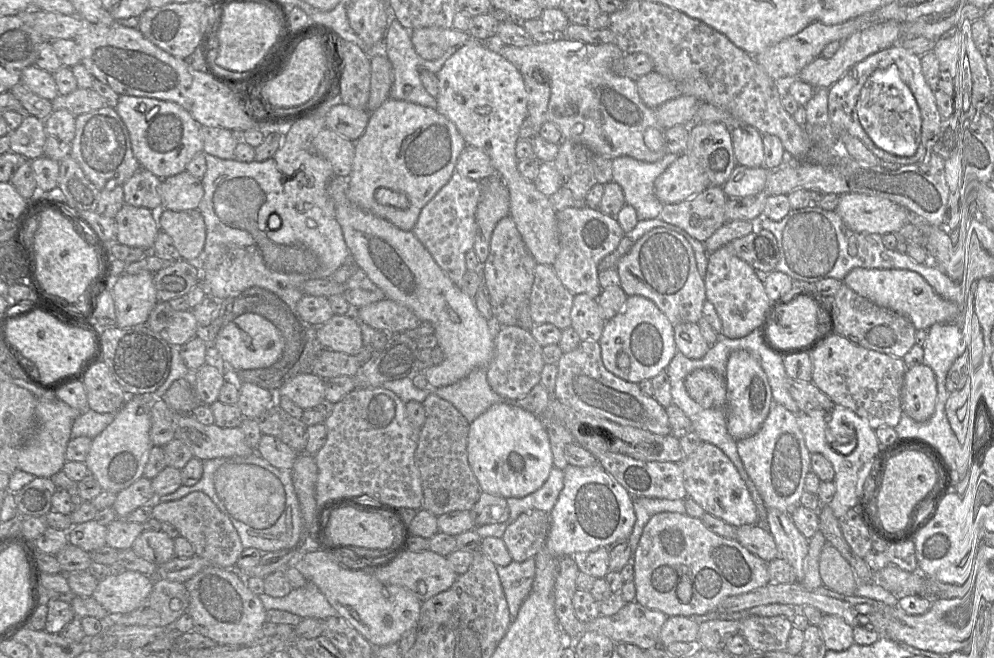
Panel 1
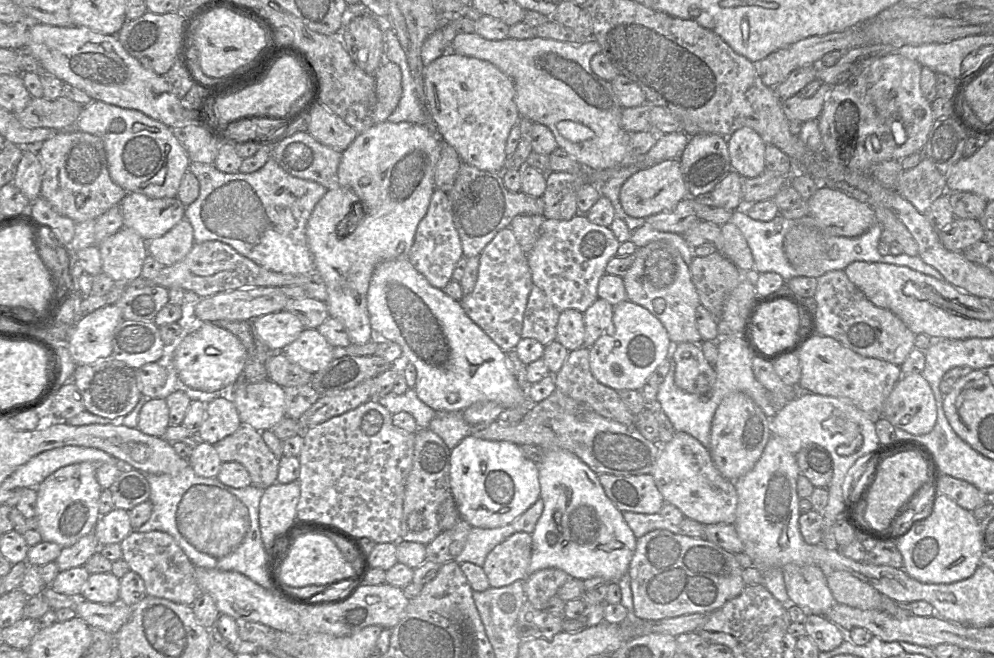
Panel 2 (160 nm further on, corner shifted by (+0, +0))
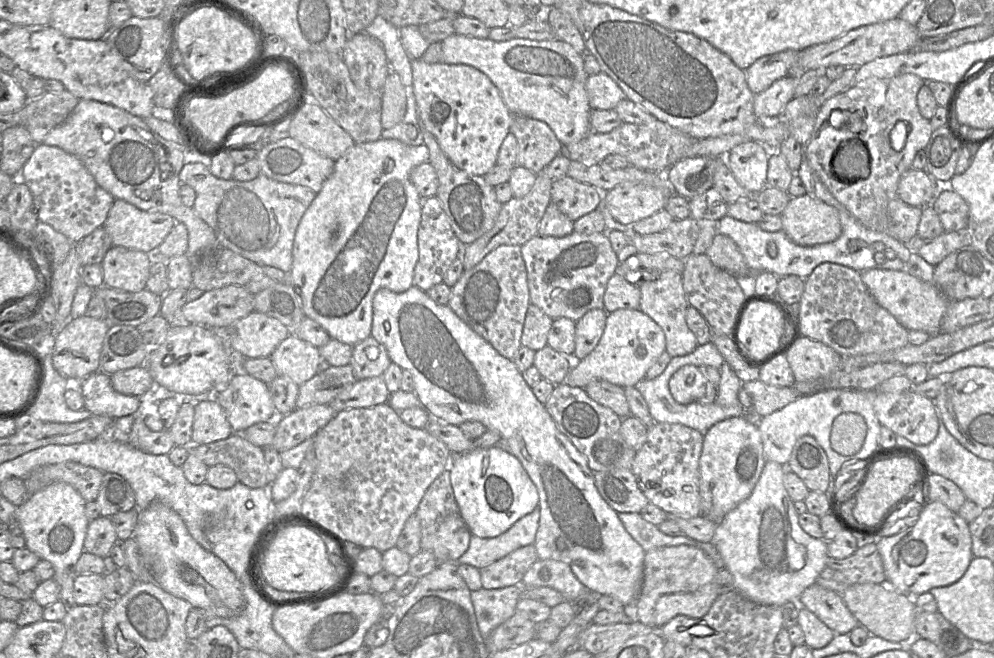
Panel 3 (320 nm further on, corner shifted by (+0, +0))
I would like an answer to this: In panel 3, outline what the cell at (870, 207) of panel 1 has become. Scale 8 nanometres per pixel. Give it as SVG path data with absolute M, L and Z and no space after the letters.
M811 195L791 197L780 216L782 231L801 246L833 242L842 232L837 209Z

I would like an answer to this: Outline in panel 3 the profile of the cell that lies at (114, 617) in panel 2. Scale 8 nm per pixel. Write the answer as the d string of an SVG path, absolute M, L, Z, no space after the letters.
M54 482L33 495L15 510L15 521L19 524L26 548L36 553L42 560L52 563L54 579L60 585L61 601L67 608L76 606L74 580L77 576L76 563L84 550L89 520L85 514L86 501L79 492L65 482Z

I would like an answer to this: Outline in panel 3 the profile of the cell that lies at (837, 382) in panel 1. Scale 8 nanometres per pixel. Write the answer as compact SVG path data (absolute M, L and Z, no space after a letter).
M802 334L785 355L799 382L817 380L842 368L843 357L838 352Z

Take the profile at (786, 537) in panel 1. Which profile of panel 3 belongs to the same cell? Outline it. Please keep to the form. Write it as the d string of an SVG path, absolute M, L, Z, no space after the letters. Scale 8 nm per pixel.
M817 583L806 588L798 601L835 634L849 634L859 625L841 595Z

